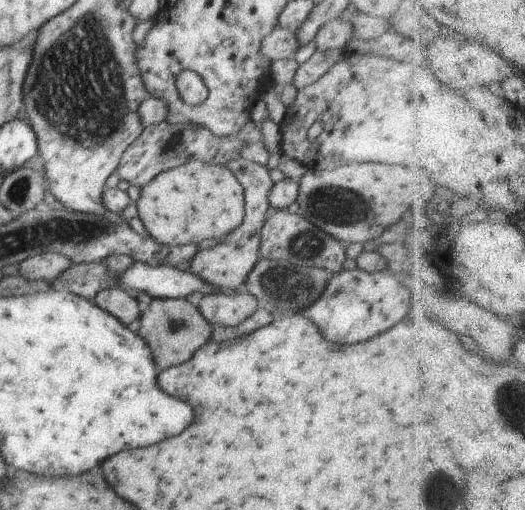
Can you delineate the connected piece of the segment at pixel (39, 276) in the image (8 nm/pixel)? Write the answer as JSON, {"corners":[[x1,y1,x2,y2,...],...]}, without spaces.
{"corners":[[54,252,35,254,19,263,20,274,29,281,46,280,53,282,59,278,67,268,71,268,72,261,66,256]]}

